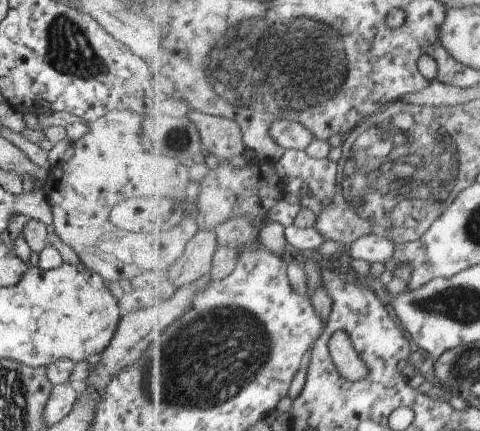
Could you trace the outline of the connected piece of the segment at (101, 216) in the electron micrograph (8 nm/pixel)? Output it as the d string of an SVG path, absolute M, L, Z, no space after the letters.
M112 110L104 115L98 117L93 122L88 124L86 133L82 137L79 137L77 140L70 142L69 144L72 147L73 155L67 161L58 161L54 165L52 165L47 173L47 176L42 184L42 194L47 198L48 205L51 209L52 214L52 225L54 226L54 232L58 236L58 239L64 243L64 245L68 245L72 251L77 255L80 263L84 264L89 270L92 270L96 273L97 276L100 276L104 281L124 281L124 280L133 280L133 281L145 281L150 278L156 277L166 277L166 275L172 275L172 271L168 271L168 273L164 273L168 267L170 269L175 269L178 267L180 259L182 255L164 255L164 257L148 257L146 253L148 251L144 251L146 249L146 245L164 245L164 236L150 236L150 241L148 241L148 236L146 234L168 234L174 232L174 241L178 241L178 245L180 247L184 247L184 237L186 237L186 243L189 243L194 235L196 235L200 227L196 221L192 221L191 217L188 217L188 212L185 212L187 217L180 217L180 219L176 219L174 221L170 214L173 213L172 207L167 205L169 200L176 198L178 201L184 203L189 195L189 162L183 163L179 162L176 158L170 157L166 153L166 151L159 147L158 145L150 145L150 141L146 139L146 135L142 133L142 123L140 123L140 117L138 117L138 113L136 111L130 115L132 111L128 111L128 115L126 115L126 111L118 111Z

